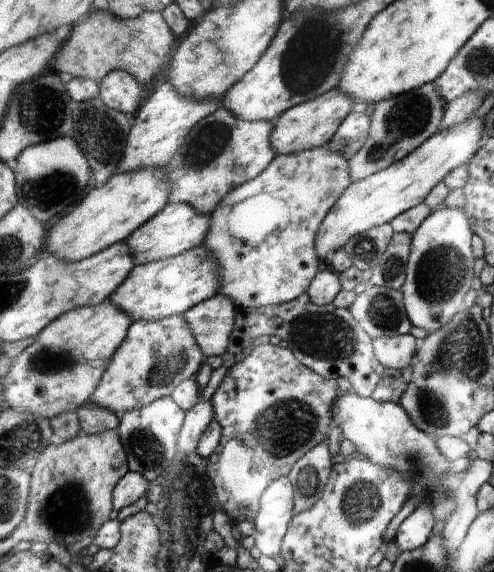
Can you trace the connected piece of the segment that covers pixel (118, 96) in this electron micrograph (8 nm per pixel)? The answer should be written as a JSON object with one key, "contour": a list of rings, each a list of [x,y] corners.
{"contour":[[[112,71],[105,80],[99,84],[99,94],[101,100],[107,104],[108,108],[120,111],[124,116],[131,115],[141,106],[141,88],[137,86],[137,81],[124,71]]]}

